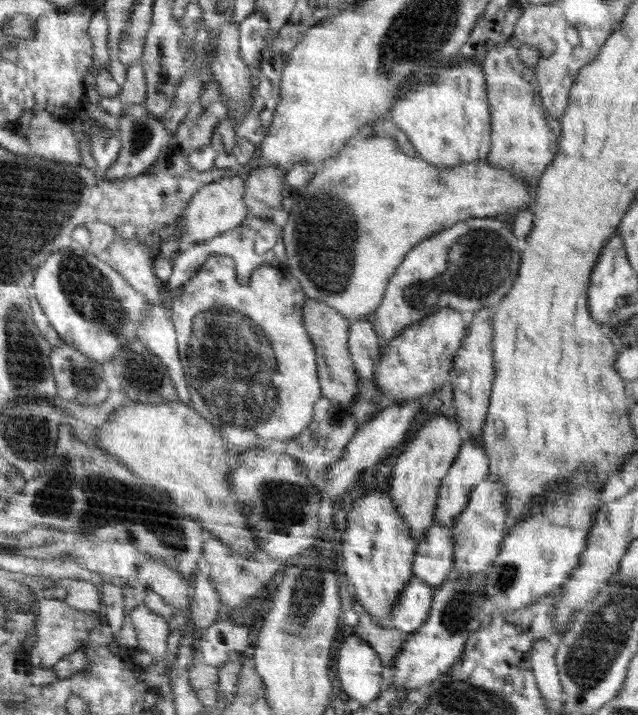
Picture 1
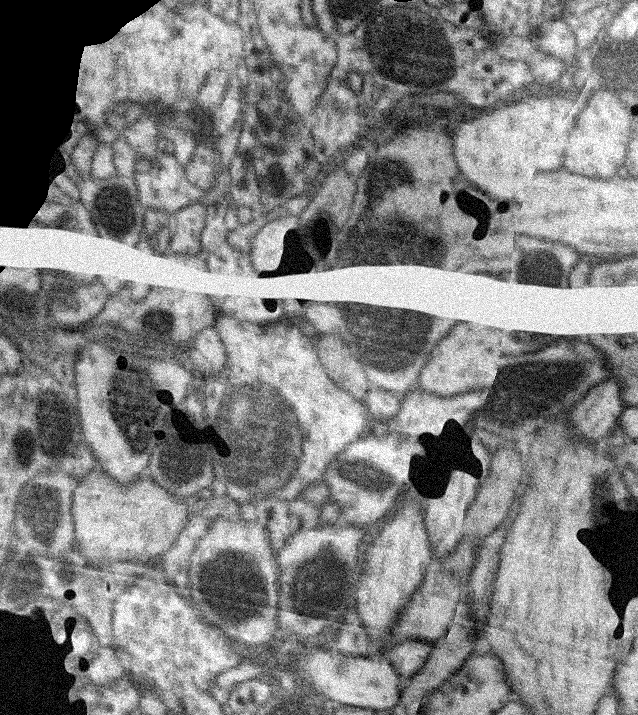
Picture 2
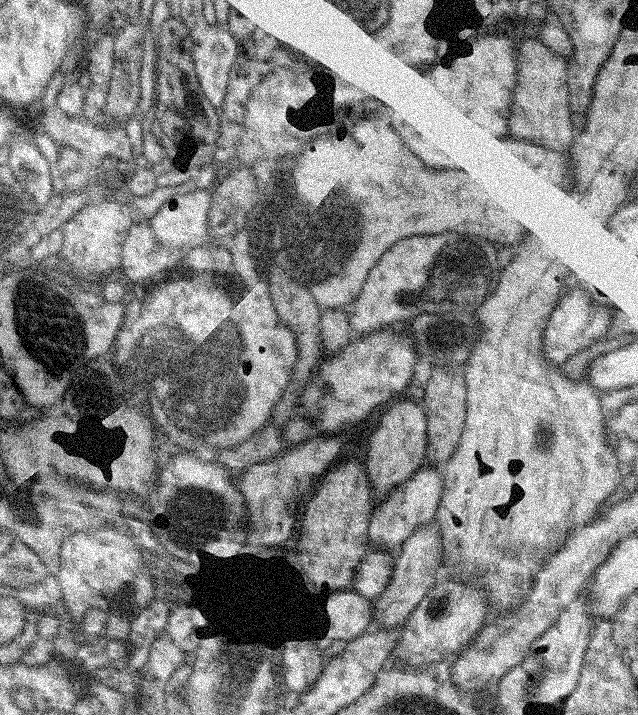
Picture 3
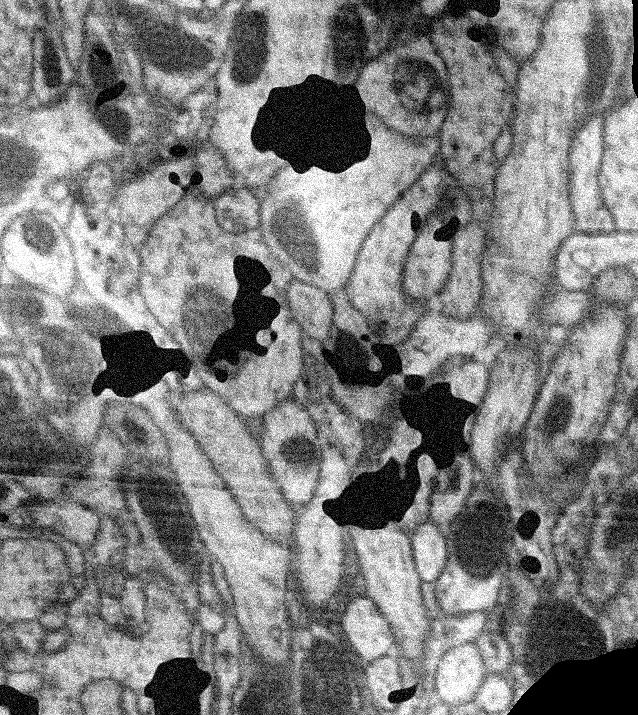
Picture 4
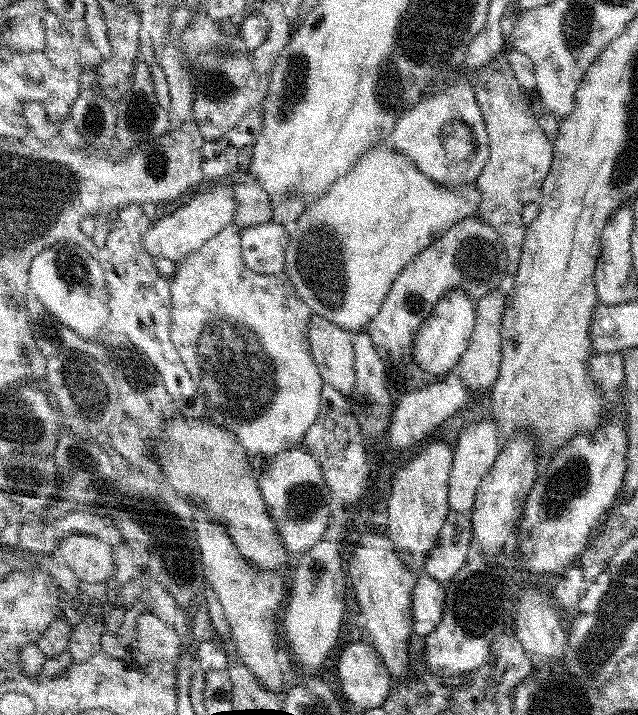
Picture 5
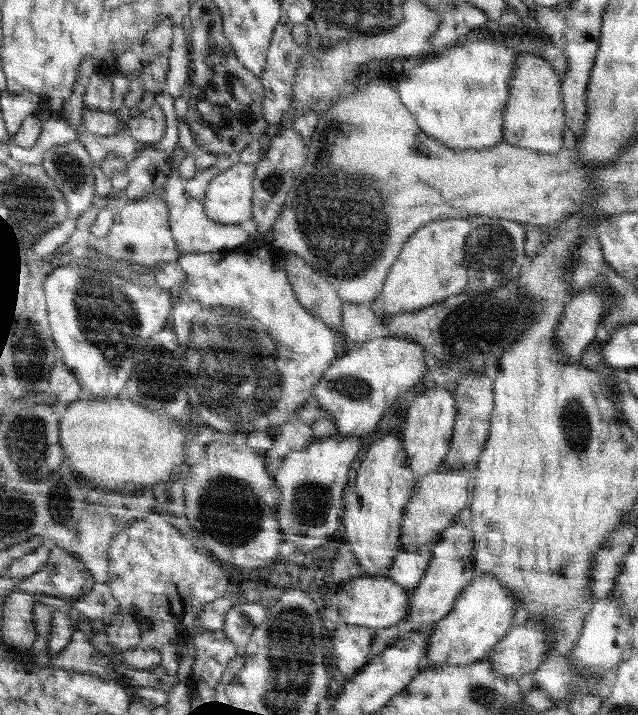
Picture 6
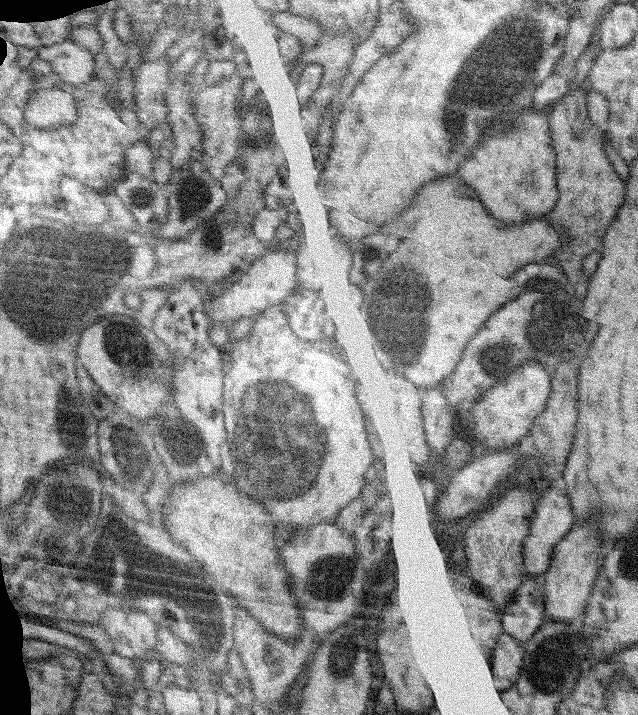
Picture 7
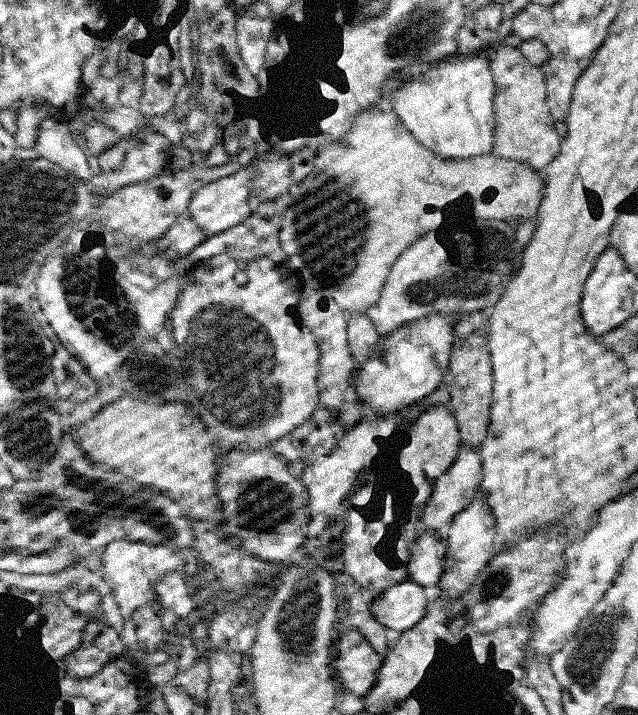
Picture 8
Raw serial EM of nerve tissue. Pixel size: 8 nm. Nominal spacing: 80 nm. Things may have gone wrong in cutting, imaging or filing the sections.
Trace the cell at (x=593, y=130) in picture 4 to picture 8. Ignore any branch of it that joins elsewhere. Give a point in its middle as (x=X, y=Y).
(x=612, y=293)

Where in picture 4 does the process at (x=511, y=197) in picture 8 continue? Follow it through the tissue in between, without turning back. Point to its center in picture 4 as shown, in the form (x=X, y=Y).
(x=314, y=219)

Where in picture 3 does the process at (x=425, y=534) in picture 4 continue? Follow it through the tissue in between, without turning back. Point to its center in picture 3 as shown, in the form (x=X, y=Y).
(x=343, y=615)

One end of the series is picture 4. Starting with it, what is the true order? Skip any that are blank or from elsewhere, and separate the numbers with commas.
4, 5, 7, 1, 8, 3, 6, 2

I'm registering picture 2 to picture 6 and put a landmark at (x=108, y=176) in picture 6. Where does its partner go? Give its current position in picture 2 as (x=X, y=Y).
(x=151, y=217)

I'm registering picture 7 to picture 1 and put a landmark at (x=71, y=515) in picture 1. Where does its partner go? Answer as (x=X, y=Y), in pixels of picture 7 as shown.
(x=108, y=587)

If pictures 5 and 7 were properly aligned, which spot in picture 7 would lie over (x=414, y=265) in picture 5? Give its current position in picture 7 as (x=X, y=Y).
(x=494, y=325)

